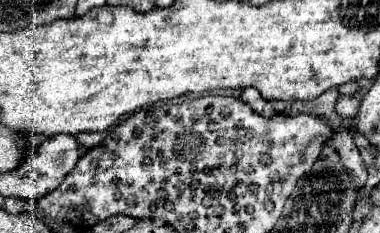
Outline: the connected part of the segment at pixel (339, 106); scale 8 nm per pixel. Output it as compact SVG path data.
M354 93L354 95L340 95L340 99L338 99L338 103L336 103L336 111L338 111L338 115L340 115L342 119L350 121L350 119L356 115L358 105L360 105L360 97L358 97L356 93Z

